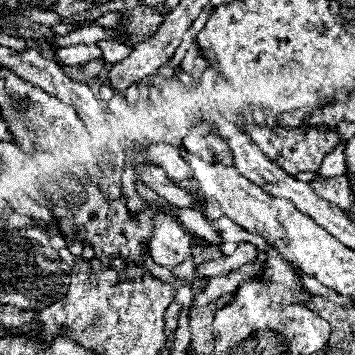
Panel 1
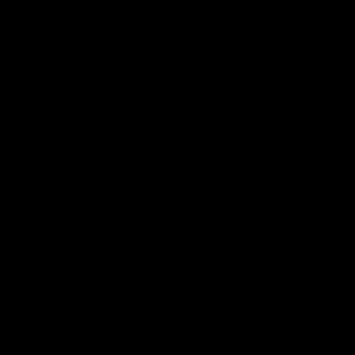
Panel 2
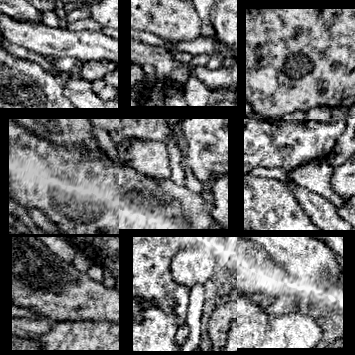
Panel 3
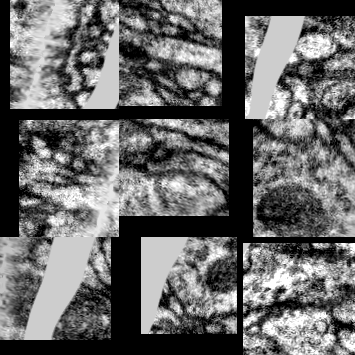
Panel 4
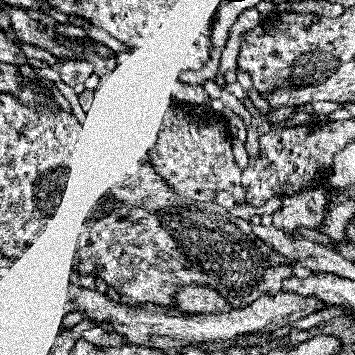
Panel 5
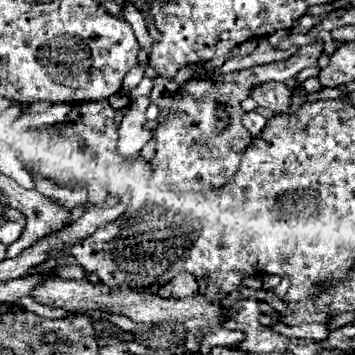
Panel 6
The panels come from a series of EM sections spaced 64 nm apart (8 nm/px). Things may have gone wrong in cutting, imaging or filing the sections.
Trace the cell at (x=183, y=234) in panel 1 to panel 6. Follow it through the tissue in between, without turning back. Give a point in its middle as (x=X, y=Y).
(x=183, y=285)

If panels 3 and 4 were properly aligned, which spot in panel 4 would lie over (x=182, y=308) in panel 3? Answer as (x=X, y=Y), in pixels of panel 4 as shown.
(x=303, y=75)

